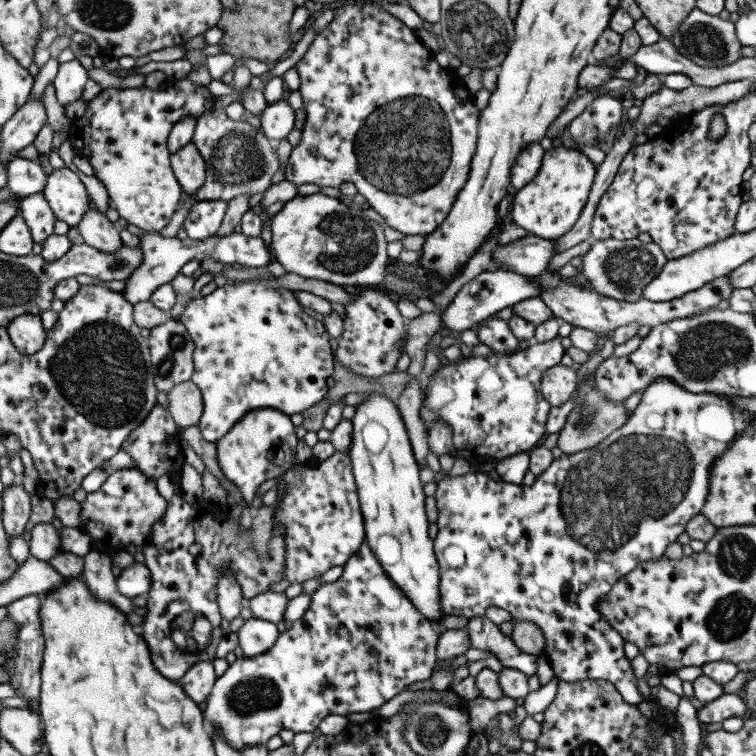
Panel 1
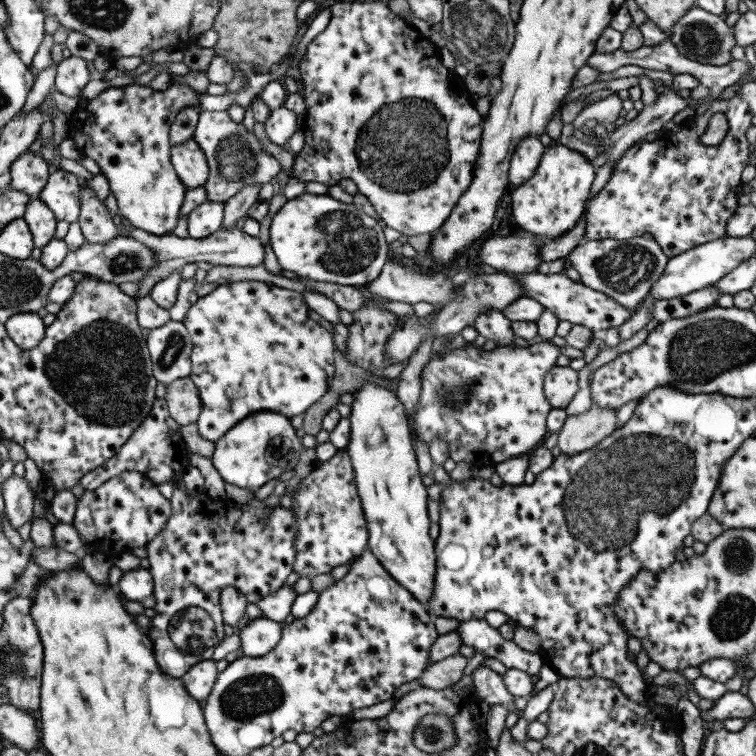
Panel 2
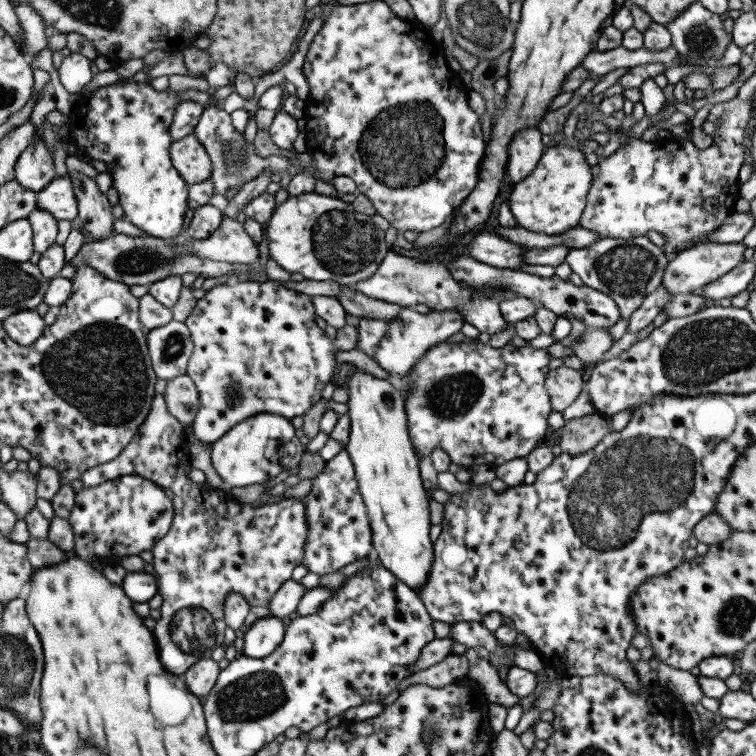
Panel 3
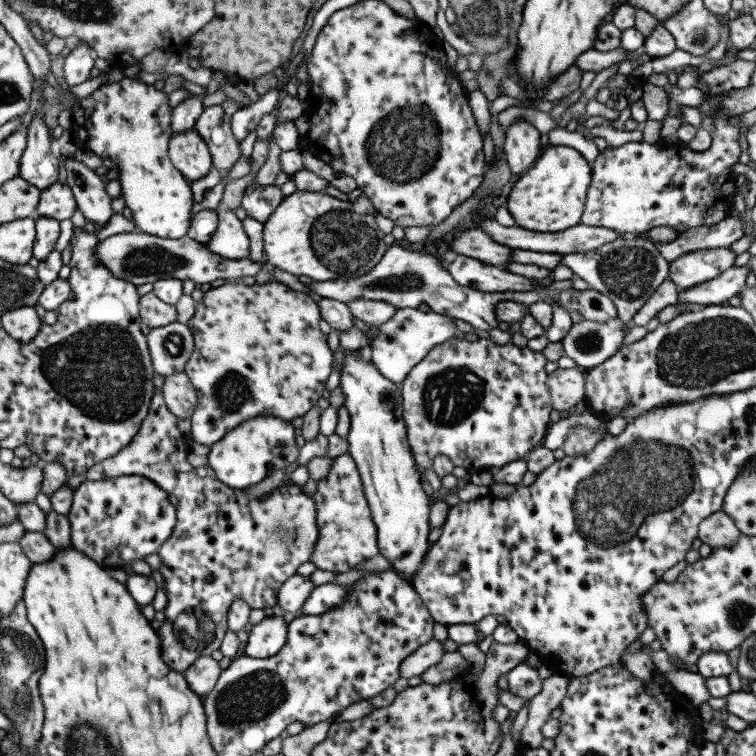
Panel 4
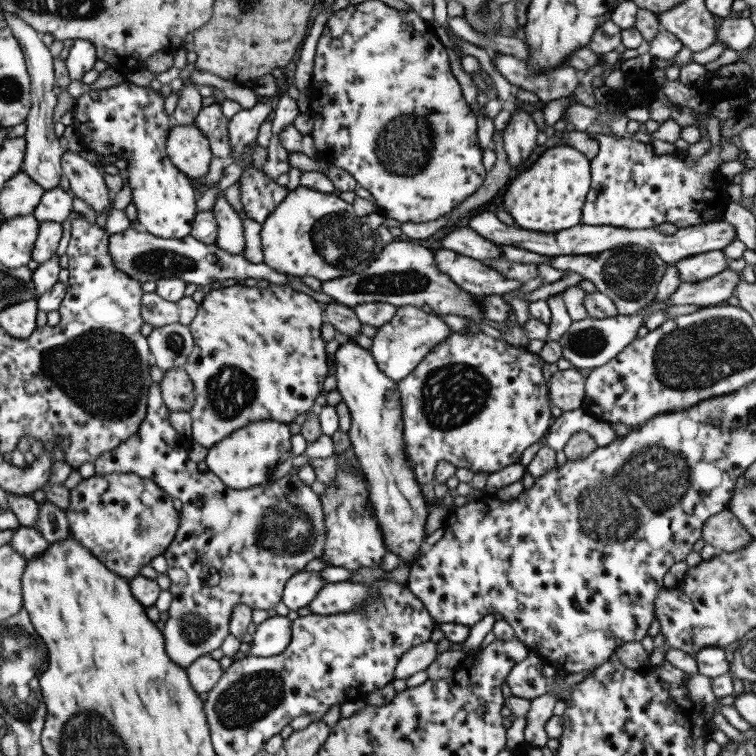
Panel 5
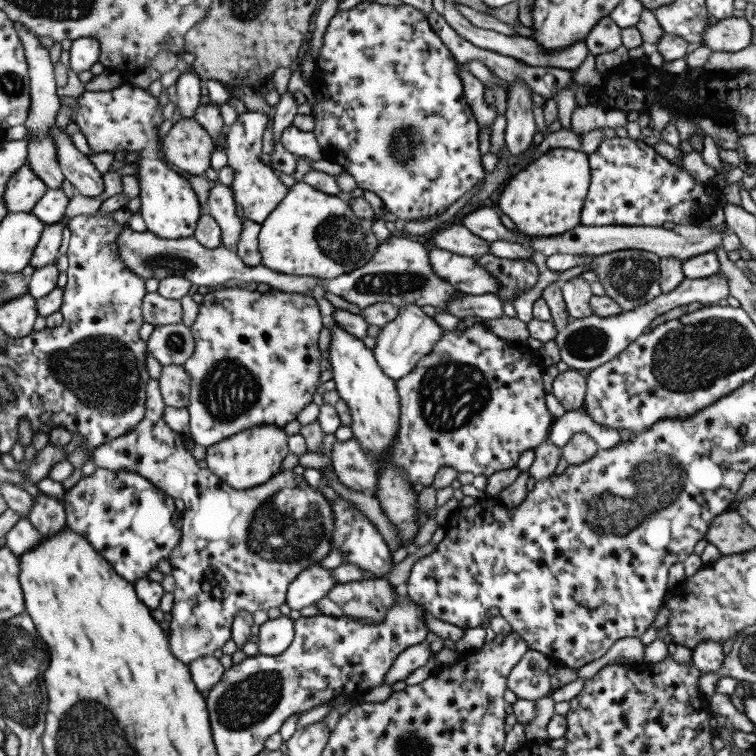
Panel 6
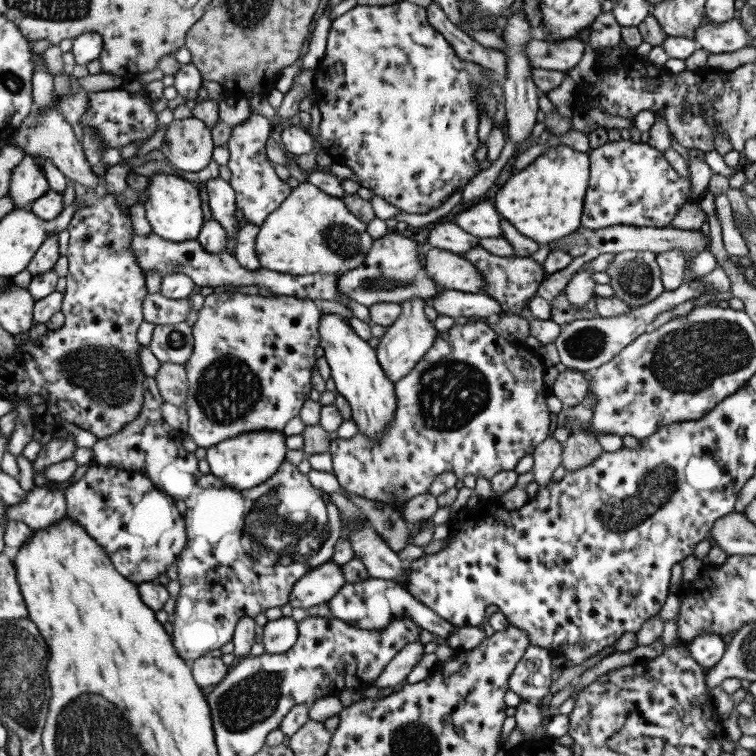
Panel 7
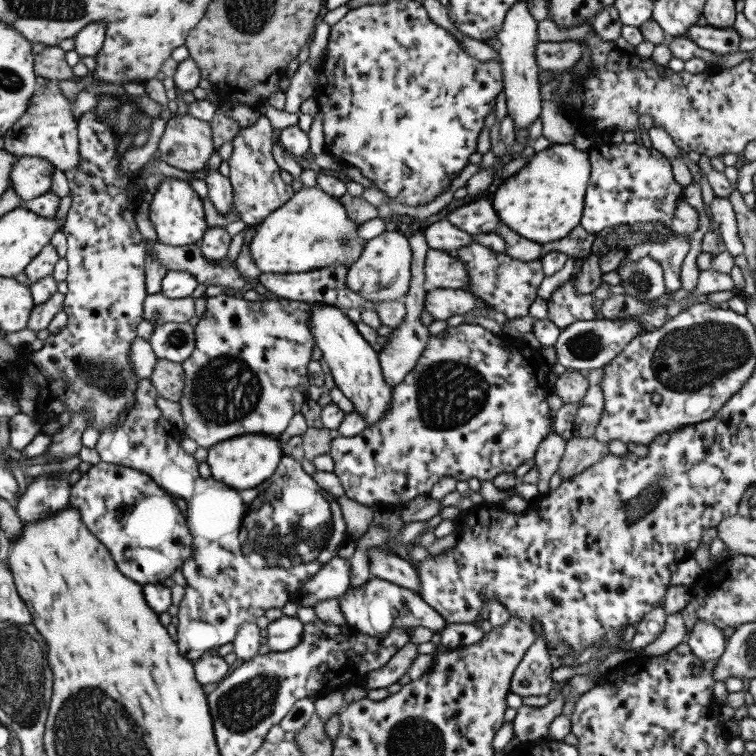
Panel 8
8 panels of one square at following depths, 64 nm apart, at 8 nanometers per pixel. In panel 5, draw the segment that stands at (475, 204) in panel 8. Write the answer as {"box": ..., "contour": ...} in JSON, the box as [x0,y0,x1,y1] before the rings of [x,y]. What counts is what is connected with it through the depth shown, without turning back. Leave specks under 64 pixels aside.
{"box":[468,209,736,264],"contour":[[[482,209],[472,213],[468,227],[472,231],[476,231],[476,234],[482,238],[486,238],[498,246],[508,245],[531,250],[531,252],[548,258],[567,255],[594,255],[618,248],[618,246],[638,244],[638,246],[644,246],[644,248],[650,248],[652,252],[656,252],[665,264],[674,264],[682,258],[688,258],[688,256],[696,256],[696,254],[704,254],[704,252],[712,252],[712,250],[723,250],[733,241],[736,241],[734,226],[723,219],[713,223],[680,228],[672,236],[661,234],[656,227],[630,230],[614,226],[589,226],[582,222],[580,225],[568,228],[568,230],[560,230],[554,234],[542,234],[541,232],[506,226],[498,219],[496,211],[483,211]]]}

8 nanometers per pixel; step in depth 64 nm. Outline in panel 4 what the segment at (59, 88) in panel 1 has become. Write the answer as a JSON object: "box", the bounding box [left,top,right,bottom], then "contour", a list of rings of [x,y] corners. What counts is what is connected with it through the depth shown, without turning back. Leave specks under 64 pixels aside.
{"box":[63,41,95,86],"contour":[[[79,41],[79,45],[73,48],[65,57],[63,73],[66,84],[76,86],[90,79],[90,70],[95,66],[95,53],[85,41]]]}

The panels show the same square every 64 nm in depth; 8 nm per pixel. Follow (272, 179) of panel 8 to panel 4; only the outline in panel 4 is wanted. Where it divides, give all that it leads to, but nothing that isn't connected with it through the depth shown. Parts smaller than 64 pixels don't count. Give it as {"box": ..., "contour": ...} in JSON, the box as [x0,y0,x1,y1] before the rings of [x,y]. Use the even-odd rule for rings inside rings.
{"box":[231,89,284,223],"contour":[[[272,89],[263,94],[258,101],[238,109],[231,115],[231,131],[236,135],[239,143],[248,137],[251,130],[257,130],[264,114],[276,111],[283,94],[283,89]],[[254,181],[243,194],[241,206],[246,211],[248,217],[264,223],[268,217],[275,211],[277,206],[284,198],[282,191],[276,185],[259,186]]]}

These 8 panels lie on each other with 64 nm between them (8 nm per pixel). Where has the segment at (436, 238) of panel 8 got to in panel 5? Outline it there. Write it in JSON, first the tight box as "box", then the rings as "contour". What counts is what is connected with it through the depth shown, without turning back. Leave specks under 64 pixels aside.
{"box":[440,227,502,262],"contour":[[[469,227],[456,228],[456,230],[450,232],[442,239],[440,245],[444,249],[453,250],[456,254],[464,257],[468,256],[482,262],[502,258],[498,245],[486,240],[486,238],[482,238]]]}

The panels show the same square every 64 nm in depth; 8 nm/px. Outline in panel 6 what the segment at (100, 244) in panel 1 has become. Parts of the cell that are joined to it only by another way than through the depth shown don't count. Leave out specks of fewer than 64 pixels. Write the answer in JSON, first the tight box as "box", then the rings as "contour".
{"box":[49,126,104,197],"contour":[[[51,126],[49,134],[57,148],[58,162],[66,180],[76,188],[82,196],[96,197],[104,192],[103,174],[90,161],[89,155],[76,149],[72,139],[66,135],[65,129]]]}

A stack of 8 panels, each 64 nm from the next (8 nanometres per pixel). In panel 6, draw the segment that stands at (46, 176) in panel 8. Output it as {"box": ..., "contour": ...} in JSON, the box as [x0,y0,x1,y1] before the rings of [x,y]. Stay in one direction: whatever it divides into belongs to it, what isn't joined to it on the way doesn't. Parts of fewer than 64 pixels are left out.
{"box":[1,163,47,213],"contour":[[[24,163],[8,180],[1,201],[9,213],[31,212],[47,190],[47,184]]]}

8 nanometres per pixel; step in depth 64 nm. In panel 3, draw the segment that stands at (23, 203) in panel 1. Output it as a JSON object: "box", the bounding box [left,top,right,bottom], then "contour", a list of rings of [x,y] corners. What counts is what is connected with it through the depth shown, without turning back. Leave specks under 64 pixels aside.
{"box":[27,206,59,256],"contour":[[[38,206],[28,214],[27,219],[32,225],[34,252],[42,256],[56,243],[59,220],[56,220],[50,211],[42,210]]]}

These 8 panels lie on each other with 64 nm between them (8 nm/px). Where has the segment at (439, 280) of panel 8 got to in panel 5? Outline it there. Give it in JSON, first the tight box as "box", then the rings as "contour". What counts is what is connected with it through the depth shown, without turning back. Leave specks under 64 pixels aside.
{"box":[434,248,523,296],"contour":[[[441,248],[434,253],[436,268],[446,274],[459,288],[472,296],[502,295],[522,288],[523,283],[510,280],[485,262]]]}

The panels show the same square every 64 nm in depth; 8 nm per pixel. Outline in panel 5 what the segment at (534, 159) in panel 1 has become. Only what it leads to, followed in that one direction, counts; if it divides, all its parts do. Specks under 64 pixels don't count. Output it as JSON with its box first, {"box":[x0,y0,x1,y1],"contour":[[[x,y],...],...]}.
{"box":[501,107,539,168],"contour":[[[517,107],[515,110],[509,115],[511,119],[501,135],[509,164],[514,168],[524,164],[532,156],[539,132],[534,119],[530,117],[530,112]]]}

